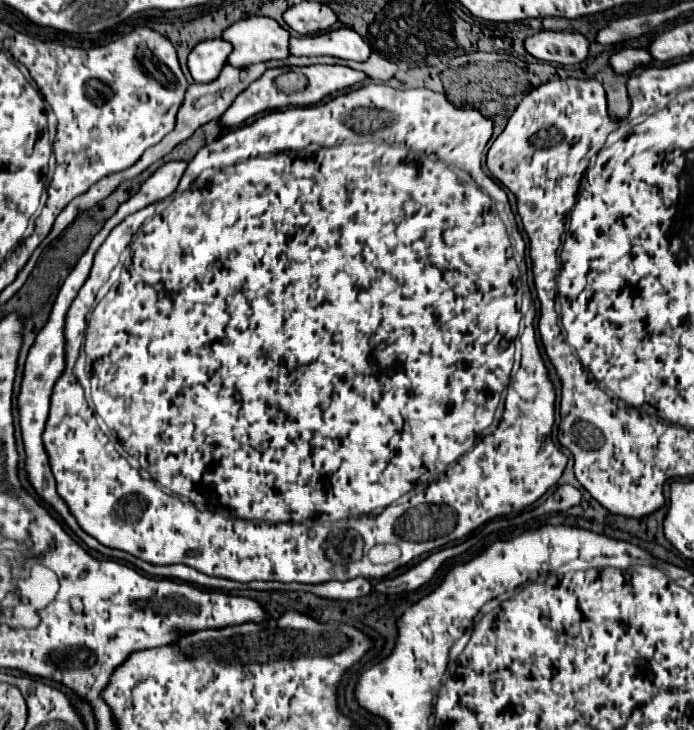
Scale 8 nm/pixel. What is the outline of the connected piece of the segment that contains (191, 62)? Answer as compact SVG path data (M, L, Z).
M222 39L202 41L188 55L188 71L196 83L208 83L216 79L220 69L226 65L232 47Z

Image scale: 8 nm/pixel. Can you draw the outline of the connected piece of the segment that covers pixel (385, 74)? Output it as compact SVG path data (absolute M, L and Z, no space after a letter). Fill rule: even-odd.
M372 53L370 59L364 61L364 63L348 61L348 63L344 63L344 65L352 67L352 69L358 69L358 71L366 73L370 79L376 79L376 81L388 81L388 79L392 79L394 73L398 71L398 67L396 67L392 61L380 57L378 53Z

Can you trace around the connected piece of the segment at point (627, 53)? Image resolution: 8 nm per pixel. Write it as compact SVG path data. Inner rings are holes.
M622 49L610 57L610 67L614 73L630 73L636 67L650 65L652 57L646 49Z

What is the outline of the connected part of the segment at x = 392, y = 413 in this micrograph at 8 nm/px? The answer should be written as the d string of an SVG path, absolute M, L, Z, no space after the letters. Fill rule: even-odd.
M370 83L320 105L270 111L248 125L230 129L199 150L188 163L172 195L128 215L116 225L96 251L92 271L68 309L64 331L66 360L77 360L84 342L84 351L90 361L94 409L104 419L108 435L100 431L94 413L84 399L82 385L74 375L72 363L66 364L64 375L60 375L60 381L56 381L56 387L52 389L50 415L42 435L56 479L56 491L64 503L68 503L68 509L72 509L80 527L98 543L126 551L146 563L184 563L200 573L232 581L322 583L332 579L348 581L354 577L382 579L398 567L408 565L412 559L466 537L490 519L522 511L556 485L568 457L559 445L552 443L550 436L556 393L536 345L532 325L534 311L524 315L524 333L520 339L522 363L516 377L510 379L514 339L522 317L520 275L525 278L527 273L526 246L504 189L482 171L482 151L490 137L490 119L474 109L454 107L442 93L430 89L402 91L382 83ZM108 275L120 275L120 281L92 309L96 293L108 281ZM91 310L86 327L86 313ZM160 377L168 377L168 389L160 385ZM508 381L510 387L504 415L492 433L480 437L482 431L492 425L500 393ZM112 443L118 443L122 453L114 449ZM124 451L140 463L140 469L144 469L150 479L144 479L142 471L130 465ZM334 523L354 529L364 539L364 557L360 561L336 565L326 557L322 543L328 539ZM378 543L398 545L402 551L400 559L390 565L370 563L366 553Z

